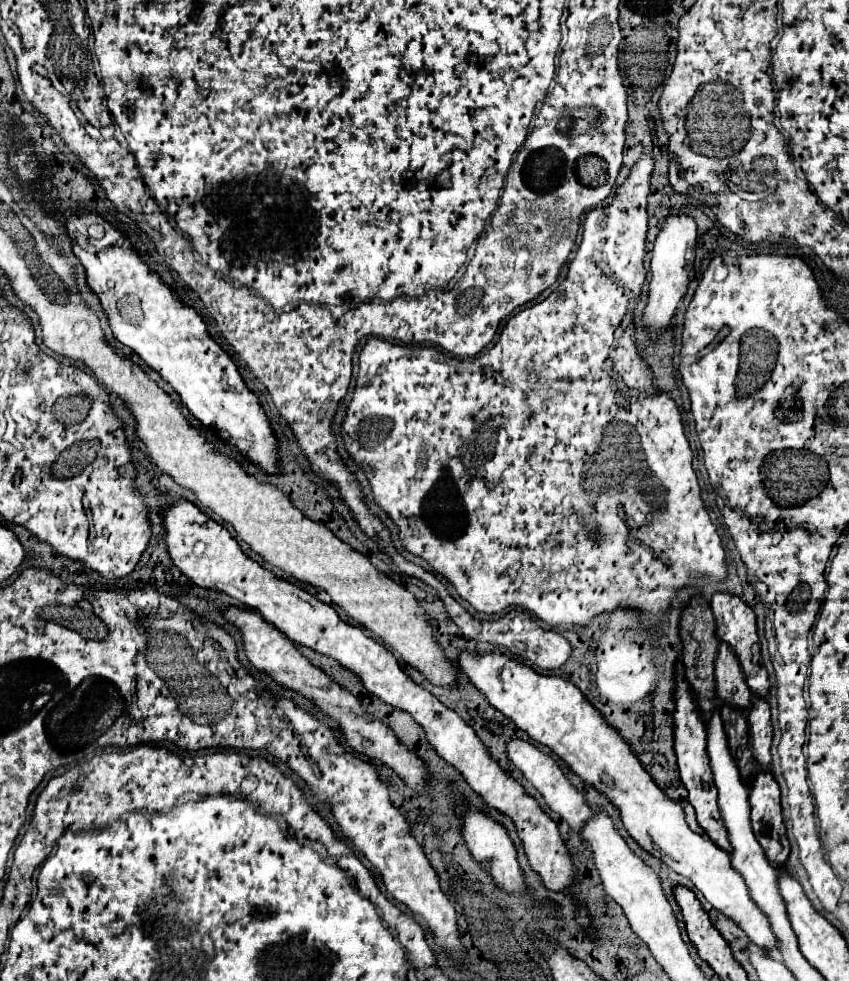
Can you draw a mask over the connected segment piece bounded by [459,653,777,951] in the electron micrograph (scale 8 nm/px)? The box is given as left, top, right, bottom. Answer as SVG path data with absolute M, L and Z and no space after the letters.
M461 653L459 669L481 693L485 693L495 709L509 717L531 739L549 747L575 775L605 795L619 809L629 837L641 849L661 859L675 873L691 879L705 899L717 911L731 917L755 945L767 951L777 949L777 939L773 937L767 917L751 901L745 881L731 867L729 855L713 845L711 839L689 829L681 805L661 791L653 777L643 769L641 761L637 761L637 755L631 753L629 743L621 739L617 729L605 721L573 683L561 677L539 675L531 667L497 653L487 653L483 657Z

